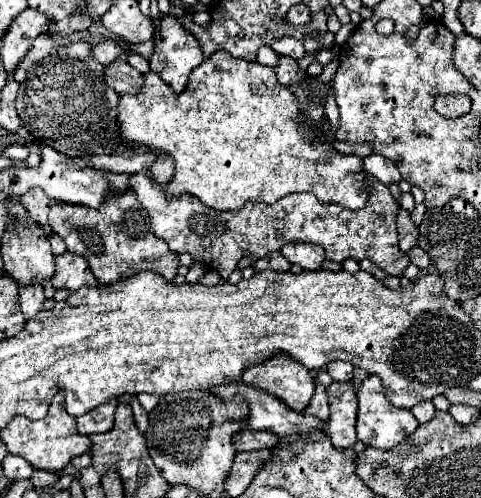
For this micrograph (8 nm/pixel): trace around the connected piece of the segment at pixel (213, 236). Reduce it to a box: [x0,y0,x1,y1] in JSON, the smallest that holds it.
[131,152,409,280]

